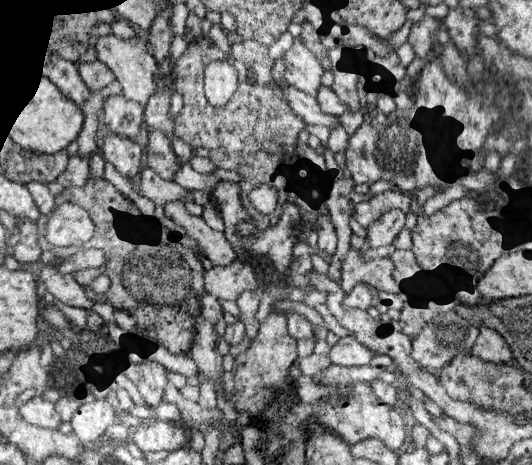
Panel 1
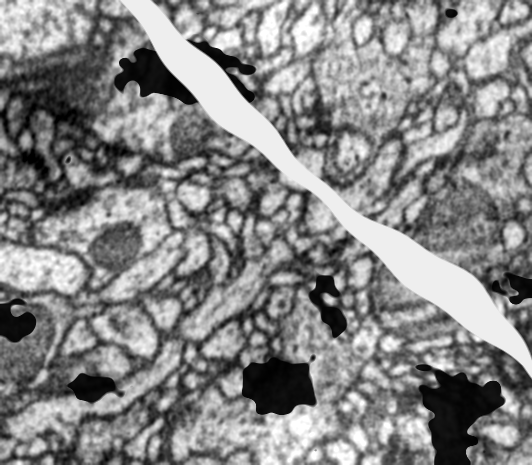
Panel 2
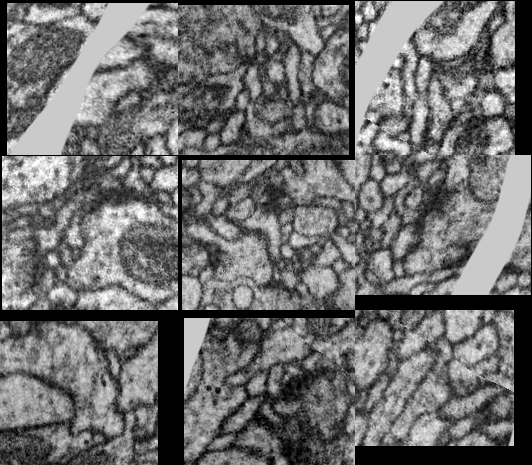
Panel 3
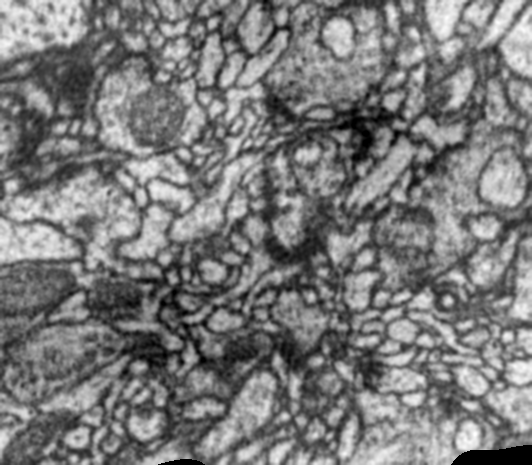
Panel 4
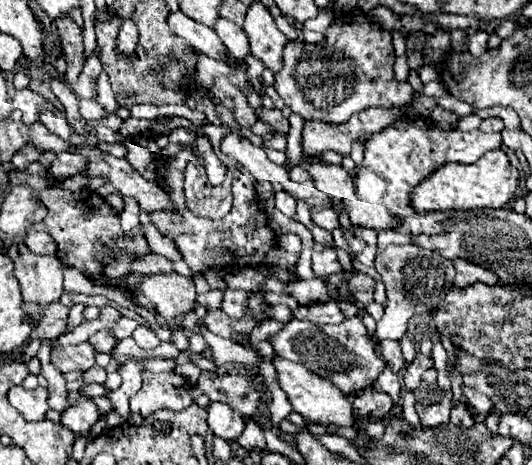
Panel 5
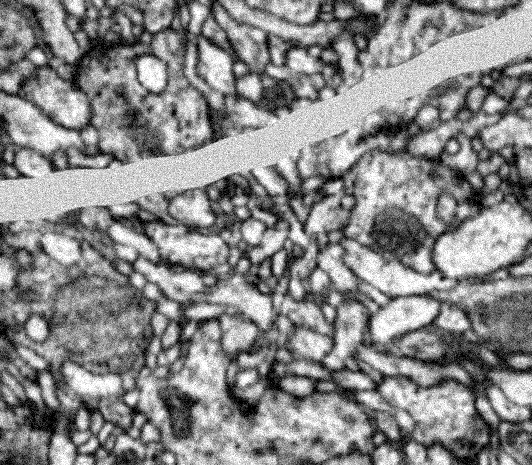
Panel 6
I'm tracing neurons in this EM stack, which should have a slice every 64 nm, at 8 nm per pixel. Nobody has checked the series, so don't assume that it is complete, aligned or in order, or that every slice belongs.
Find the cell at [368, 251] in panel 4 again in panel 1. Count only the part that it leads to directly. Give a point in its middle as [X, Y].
[211, 310]

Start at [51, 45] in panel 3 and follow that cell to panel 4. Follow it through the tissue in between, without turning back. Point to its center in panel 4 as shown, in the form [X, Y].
[232, 355]

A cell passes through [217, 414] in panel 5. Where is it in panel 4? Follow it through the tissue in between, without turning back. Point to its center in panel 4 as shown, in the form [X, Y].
[331, 418]

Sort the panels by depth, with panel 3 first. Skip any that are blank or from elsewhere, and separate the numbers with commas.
3, 5, 4, 1, 2, 6

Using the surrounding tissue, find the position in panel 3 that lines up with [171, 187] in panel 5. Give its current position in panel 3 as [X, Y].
[215, 370]

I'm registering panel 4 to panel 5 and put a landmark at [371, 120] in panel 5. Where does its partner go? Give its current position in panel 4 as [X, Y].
[111, 165]

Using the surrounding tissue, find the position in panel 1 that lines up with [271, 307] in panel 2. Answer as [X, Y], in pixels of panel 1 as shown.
[308, 325]

